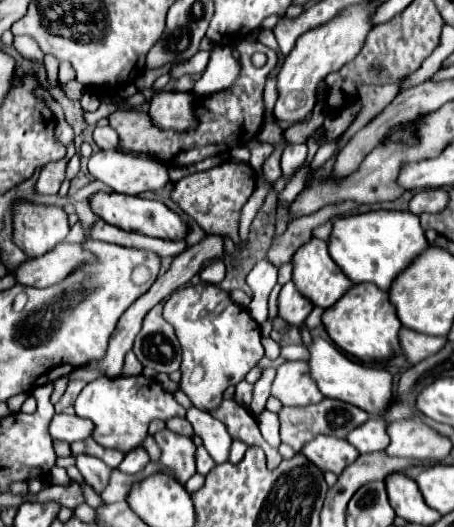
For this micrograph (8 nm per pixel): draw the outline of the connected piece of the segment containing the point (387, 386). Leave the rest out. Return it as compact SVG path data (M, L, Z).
M321 337L313 339L309 353L311 353L311 359L309 359L311 377L317 381L321 393L325 397L351 403L351 405L363 409L365 413L369 413L373 417L385 417L387 415L387 405L391 405L391 397L393 397L393 377L387 369L367 367L363 363L351 361L335 345L331 345L329 341L325 341Z

